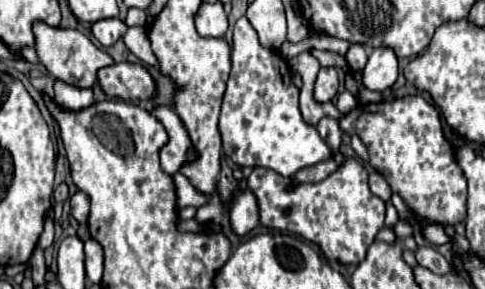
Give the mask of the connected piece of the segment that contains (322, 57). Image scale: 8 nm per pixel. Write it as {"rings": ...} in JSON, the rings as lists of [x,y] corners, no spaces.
{"rings":[[[312,49],[310,53],[320,61],[322,67],[340,65],[342,69],[346,69],[346,63],[344,63],[344,57],[342,57],[342,55],[336,55],[336,53],[332,53],[332,51],[320,51],[320,49]]]}

